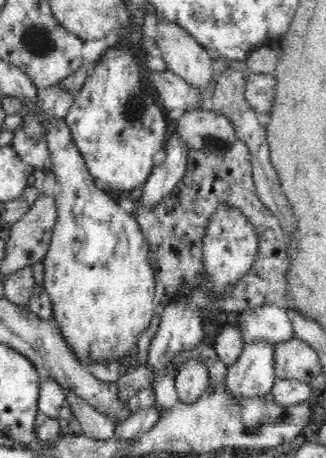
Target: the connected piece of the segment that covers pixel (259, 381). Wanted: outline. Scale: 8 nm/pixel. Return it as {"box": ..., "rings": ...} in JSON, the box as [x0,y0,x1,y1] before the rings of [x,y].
{"box":[224,341,276,399],"rings":[[[262,341],[244,345],[240,358],[224,378],[226,395],[247,399],[271,392],[276,380],[274,346]]]}

